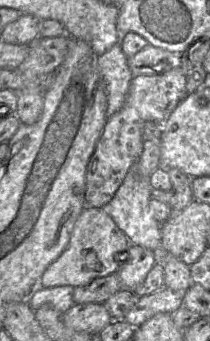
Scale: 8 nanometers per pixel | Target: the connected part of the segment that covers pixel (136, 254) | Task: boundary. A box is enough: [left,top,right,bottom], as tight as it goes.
[116,243,156,291]

